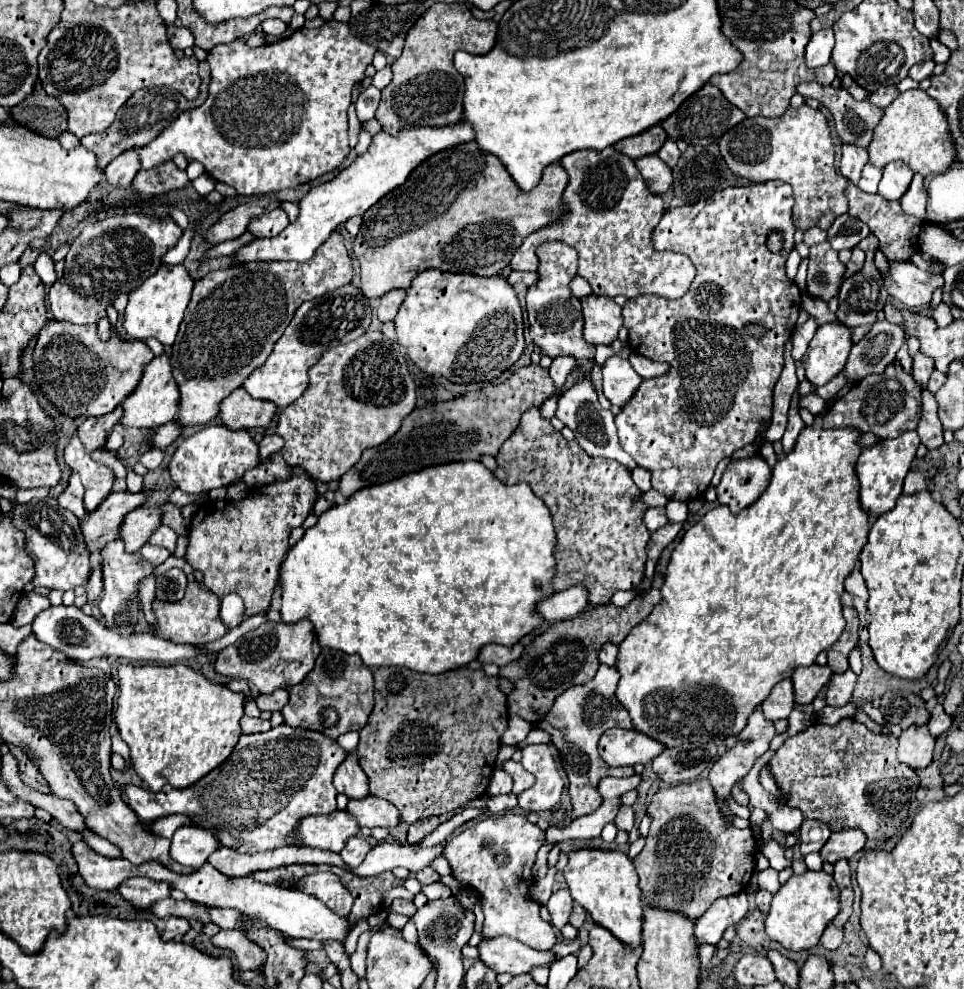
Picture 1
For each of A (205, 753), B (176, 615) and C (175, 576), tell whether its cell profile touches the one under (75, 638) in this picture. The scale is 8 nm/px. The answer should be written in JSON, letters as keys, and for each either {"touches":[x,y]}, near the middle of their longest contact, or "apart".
{"A":{"touches":[152,662]},"B":{"touches":[173,641]},"C":"apart"}

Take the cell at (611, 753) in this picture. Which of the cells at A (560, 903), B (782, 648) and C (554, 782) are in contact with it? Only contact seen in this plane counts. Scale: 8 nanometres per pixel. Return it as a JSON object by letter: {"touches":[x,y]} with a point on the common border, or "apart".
{"A":"apart","B":{"touches":[650,736]},"C":"apart"}

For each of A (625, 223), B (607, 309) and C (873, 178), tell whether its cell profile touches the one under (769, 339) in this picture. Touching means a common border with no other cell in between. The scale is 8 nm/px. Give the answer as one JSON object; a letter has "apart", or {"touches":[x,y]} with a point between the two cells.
{"A":{"touches":[670,251]},"B":{"touches":[622,316]},"C":"apart"}

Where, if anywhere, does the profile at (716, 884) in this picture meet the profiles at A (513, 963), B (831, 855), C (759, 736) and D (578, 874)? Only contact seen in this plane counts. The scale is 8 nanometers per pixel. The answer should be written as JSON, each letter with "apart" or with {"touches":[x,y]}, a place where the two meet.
{"A":"apart","B":"apart","C":{"touches":[716,801]},"D":{"touches":[638,881]}}

